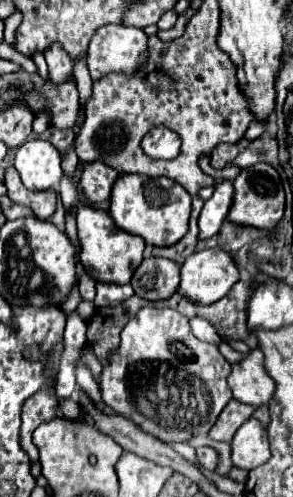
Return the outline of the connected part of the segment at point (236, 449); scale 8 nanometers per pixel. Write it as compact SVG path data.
M250 418L234 434L232 462L234 462L236 468L254 470L256 466L268 462L268 458L270 458L268 434L266 434L264 426L256 418Z

